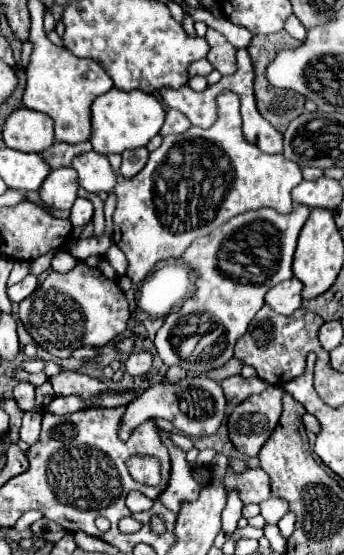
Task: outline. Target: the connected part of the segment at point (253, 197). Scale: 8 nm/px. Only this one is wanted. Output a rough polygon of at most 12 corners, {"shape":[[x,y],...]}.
{"shape":[[240,101],[166,135],[114,193],[140,283],[238,213],[290,213],[300,167],[244,139]]}

